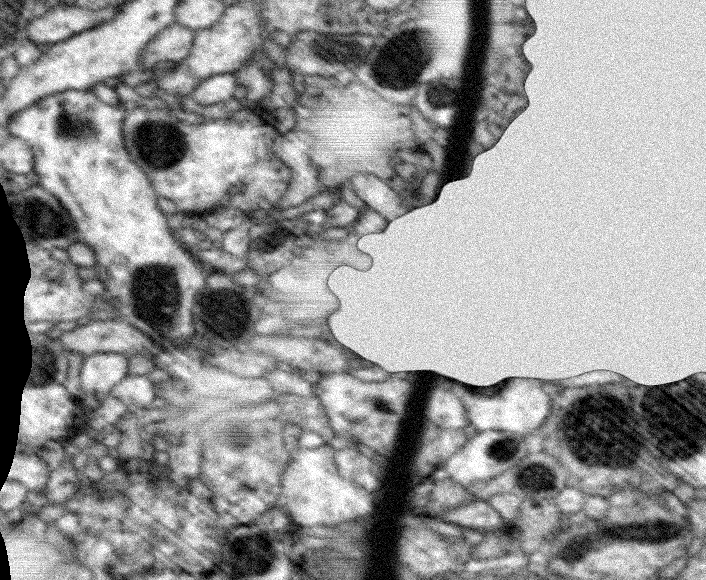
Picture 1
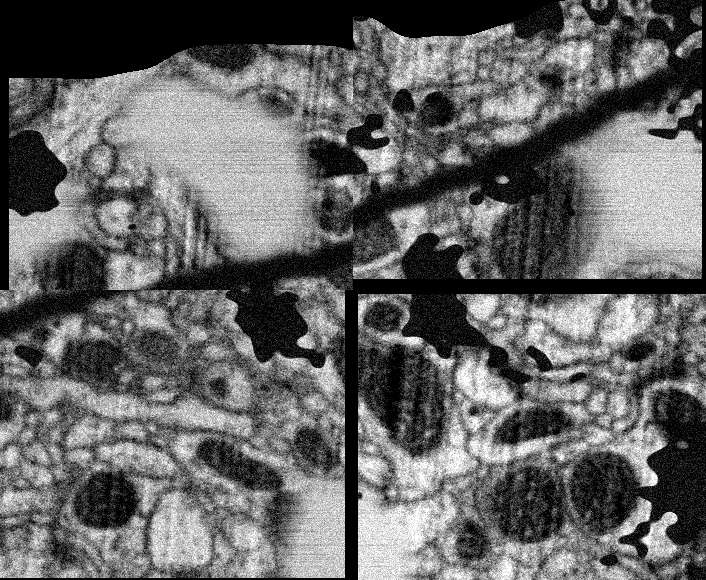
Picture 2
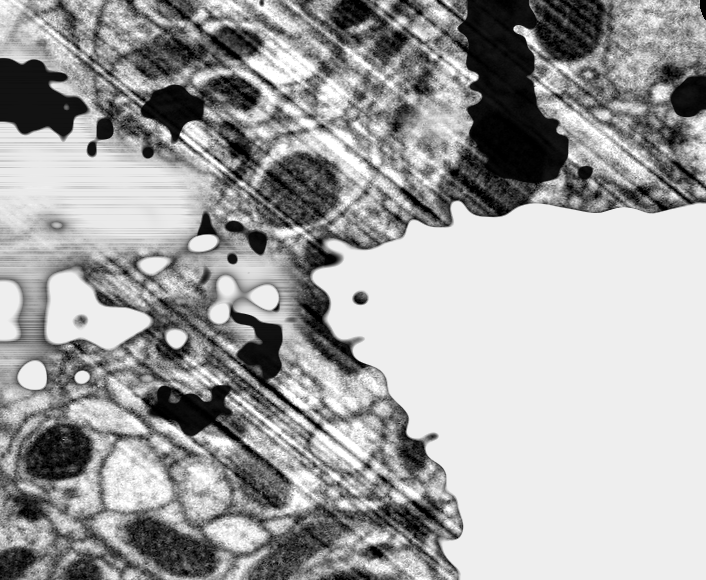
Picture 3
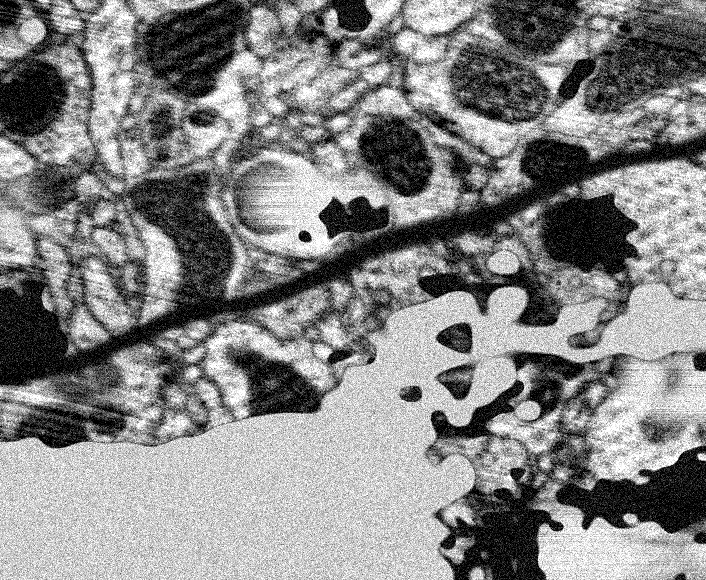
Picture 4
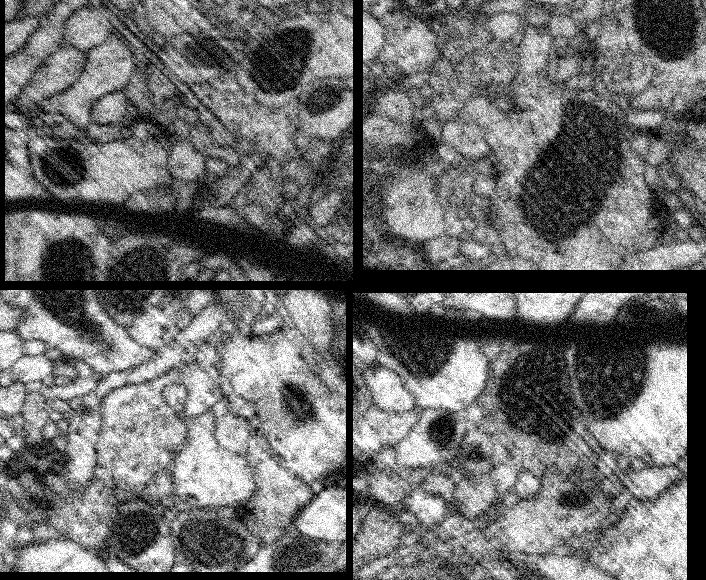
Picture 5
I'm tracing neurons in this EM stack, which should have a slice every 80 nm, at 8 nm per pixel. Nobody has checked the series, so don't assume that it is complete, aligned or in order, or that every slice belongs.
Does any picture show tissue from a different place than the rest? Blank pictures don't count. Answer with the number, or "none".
4

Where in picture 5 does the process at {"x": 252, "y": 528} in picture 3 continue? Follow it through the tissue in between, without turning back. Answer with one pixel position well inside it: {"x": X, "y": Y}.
{"x": 334, "y": 514}

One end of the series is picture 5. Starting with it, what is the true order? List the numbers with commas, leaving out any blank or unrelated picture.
5, 1, 2, 3

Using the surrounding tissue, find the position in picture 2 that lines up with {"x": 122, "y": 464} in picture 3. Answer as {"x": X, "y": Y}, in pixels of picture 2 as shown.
{"x": 166, "y": 514}

